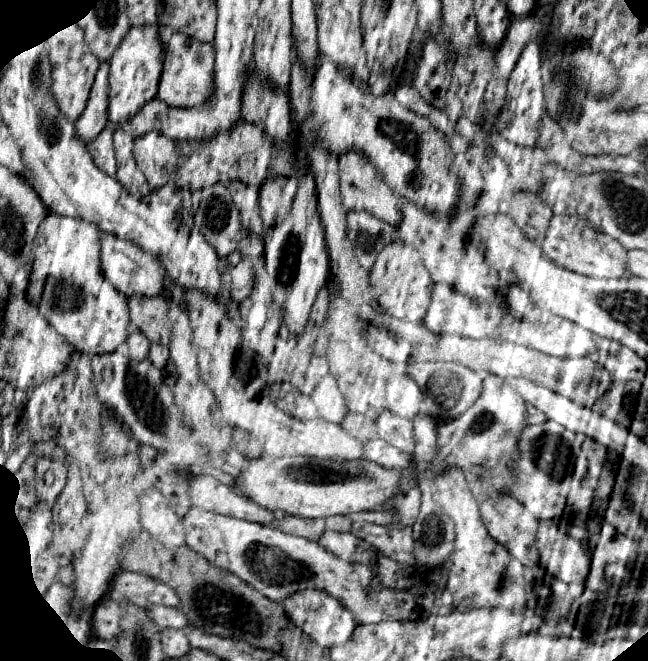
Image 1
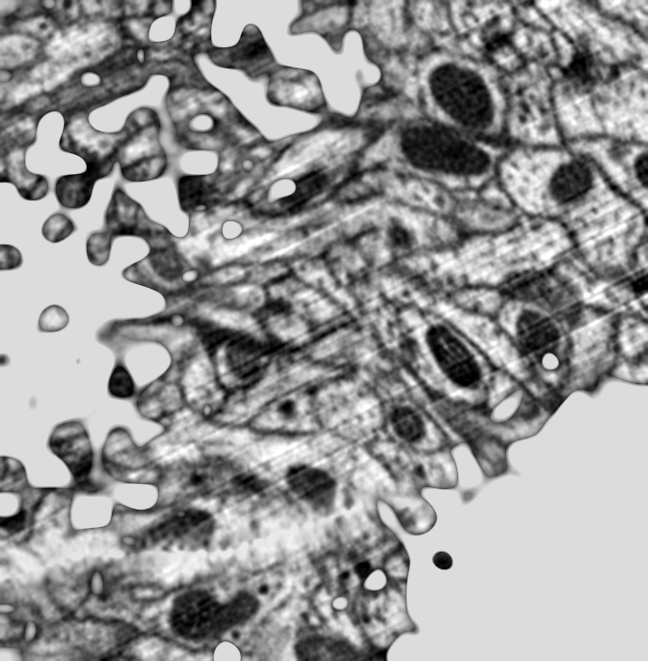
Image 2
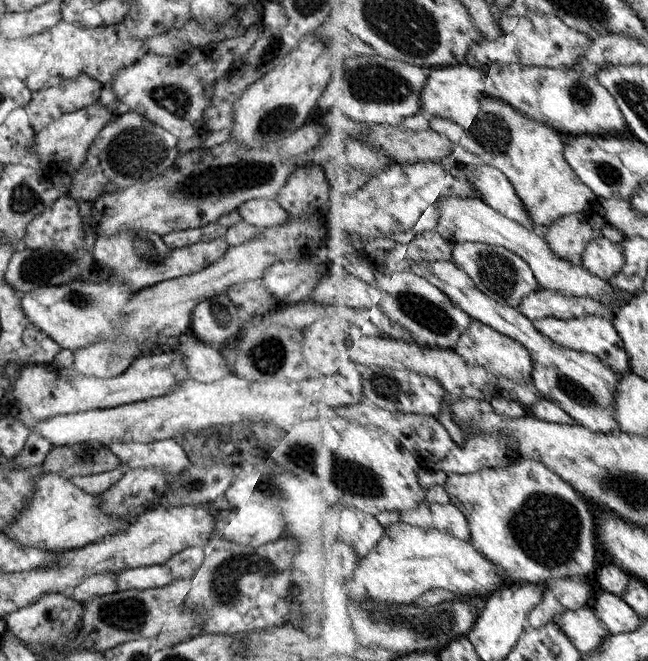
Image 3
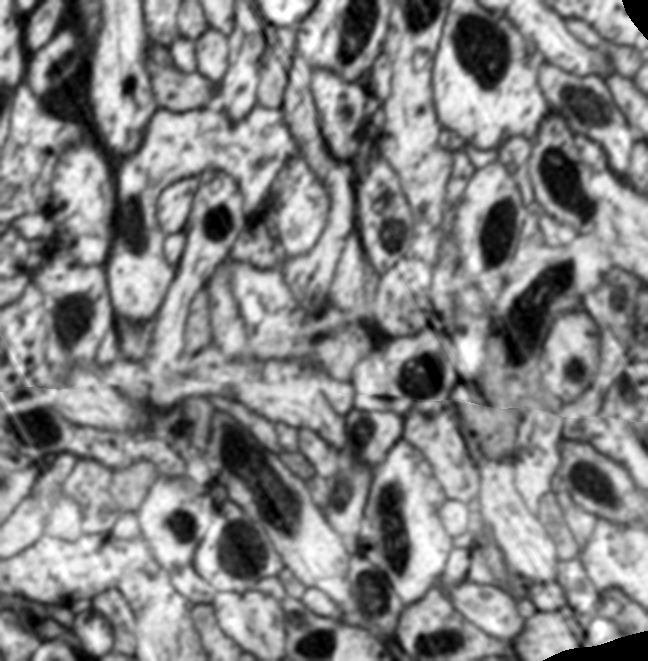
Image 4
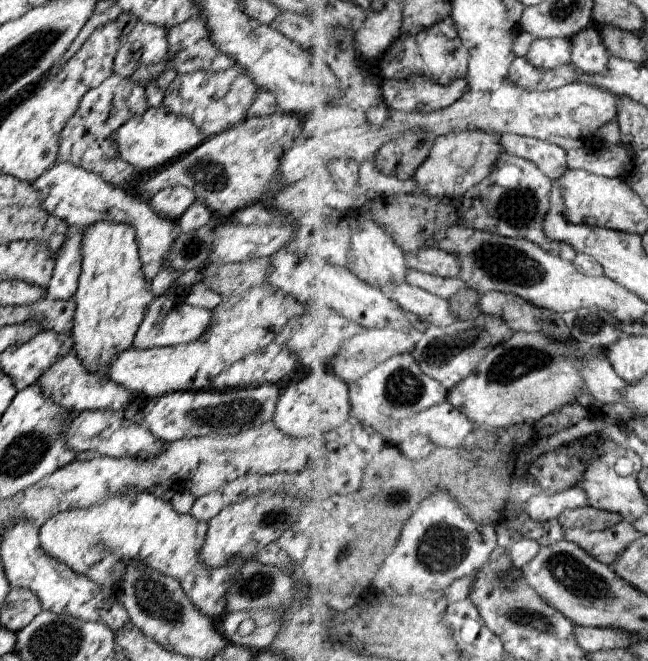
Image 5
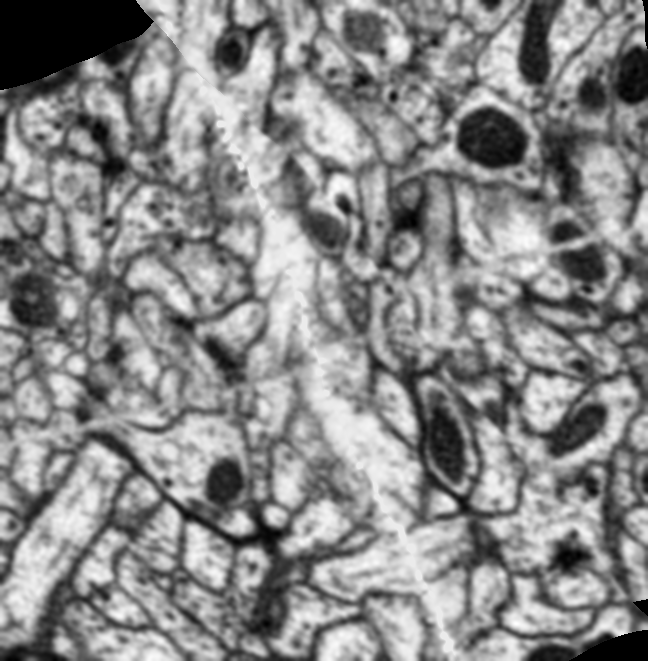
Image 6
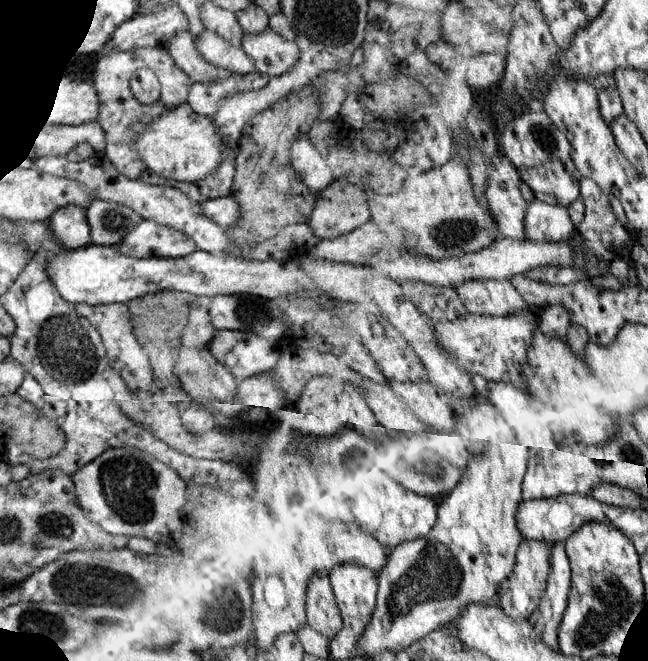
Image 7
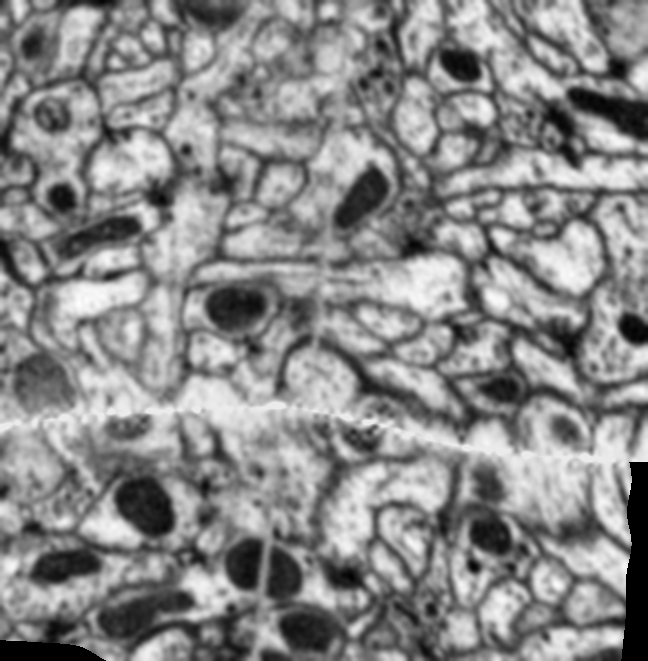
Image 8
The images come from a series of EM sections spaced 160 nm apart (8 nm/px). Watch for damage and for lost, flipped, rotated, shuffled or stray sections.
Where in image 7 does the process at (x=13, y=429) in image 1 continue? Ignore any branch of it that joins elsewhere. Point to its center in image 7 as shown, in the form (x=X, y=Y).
(x=630, y=143)

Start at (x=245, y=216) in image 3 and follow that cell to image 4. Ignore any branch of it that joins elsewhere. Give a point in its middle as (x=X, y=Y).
(x=264, y=432)

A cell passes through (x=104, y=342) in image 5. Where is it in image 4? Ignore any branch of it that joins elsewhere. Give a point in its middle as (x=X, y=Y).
(x=181, y=145)

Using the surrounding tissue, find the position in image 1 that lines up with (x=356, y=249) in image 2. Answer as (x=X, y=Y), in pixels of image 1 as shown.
(x=286, y=392)

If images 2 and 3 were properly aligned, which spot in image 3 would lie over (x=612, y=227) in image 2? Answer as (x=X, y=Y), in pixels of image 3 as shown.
(x=550, y=153)

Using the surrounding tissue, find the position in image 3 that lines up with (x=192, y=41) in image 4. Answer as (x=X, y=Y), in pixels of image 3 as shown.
(x=632, y=245)

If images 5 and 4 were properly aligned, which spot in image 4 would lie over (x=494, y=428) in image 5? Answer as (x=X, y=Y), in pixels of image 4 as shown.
(x=445, y=463)

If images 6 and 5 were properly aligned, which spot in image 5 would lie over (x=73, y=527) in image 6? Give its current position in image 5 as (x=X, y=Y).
(x=224, y=28)

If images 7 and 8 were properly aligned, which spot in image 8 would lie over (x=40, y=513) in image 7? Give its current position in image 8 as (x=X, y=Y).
(x=66, y=548)

